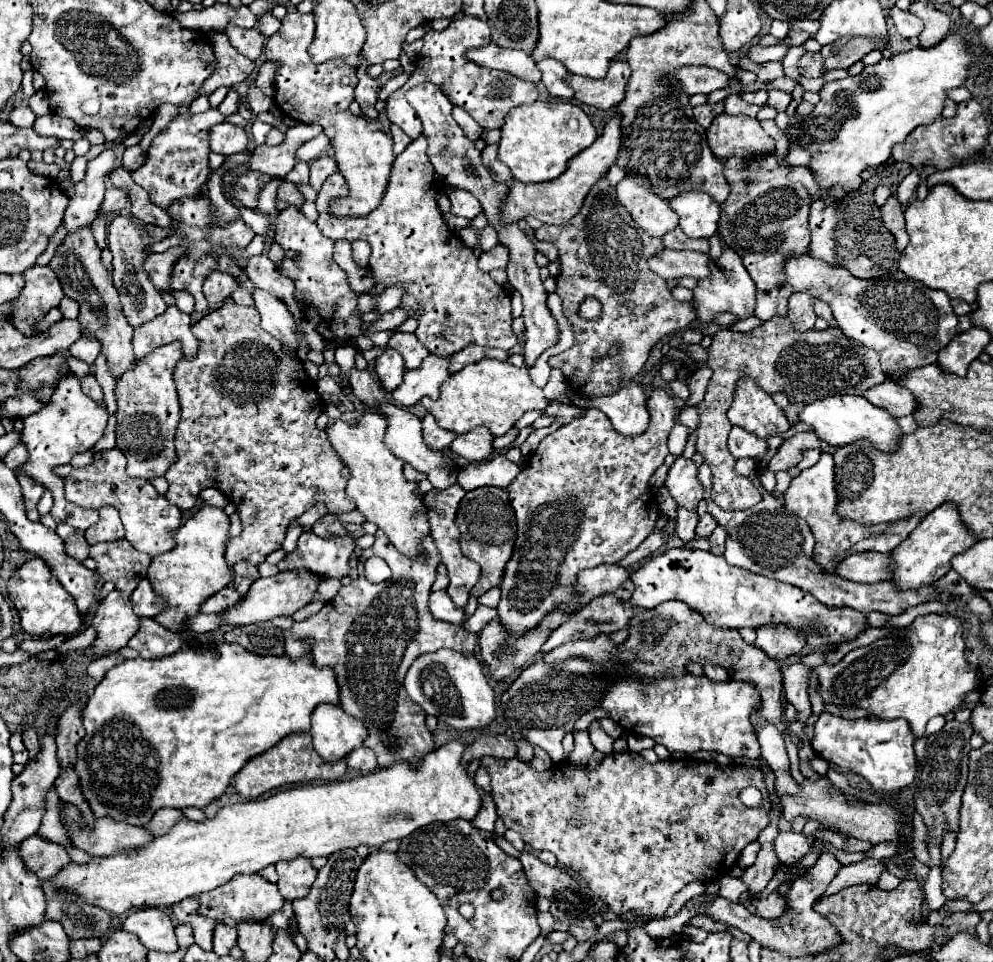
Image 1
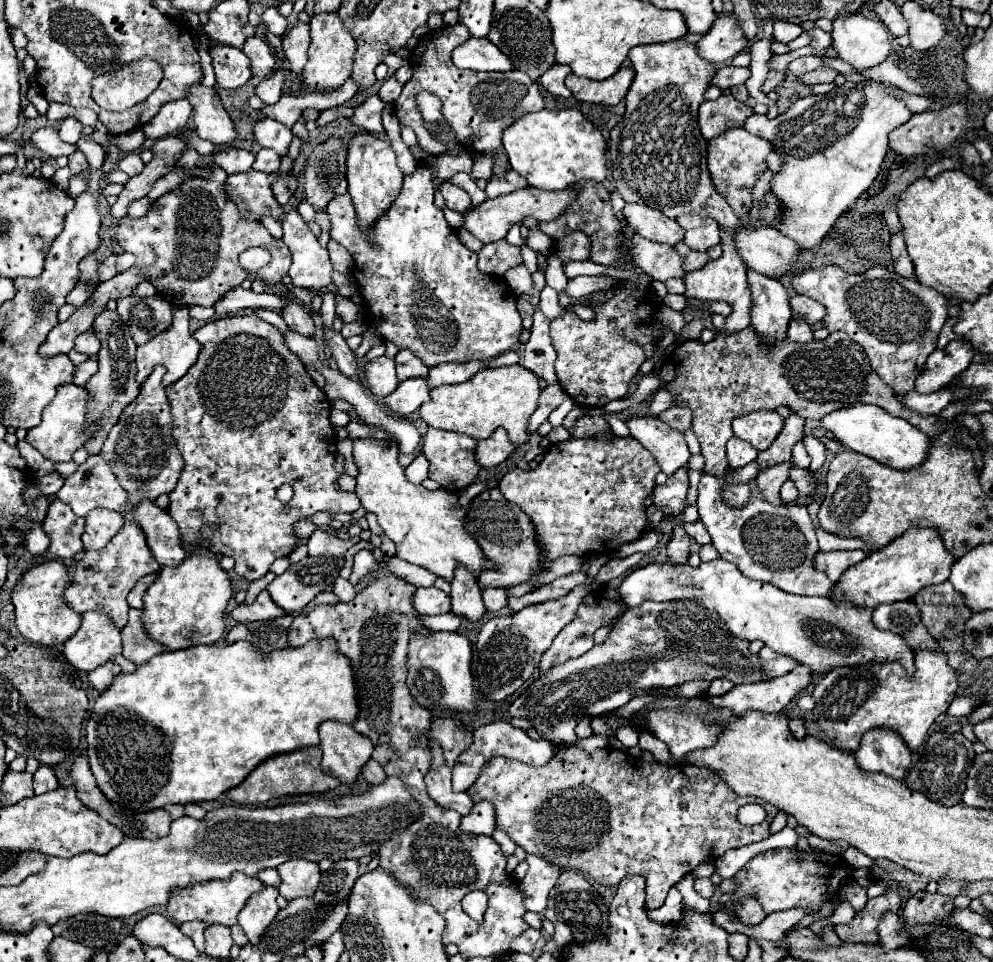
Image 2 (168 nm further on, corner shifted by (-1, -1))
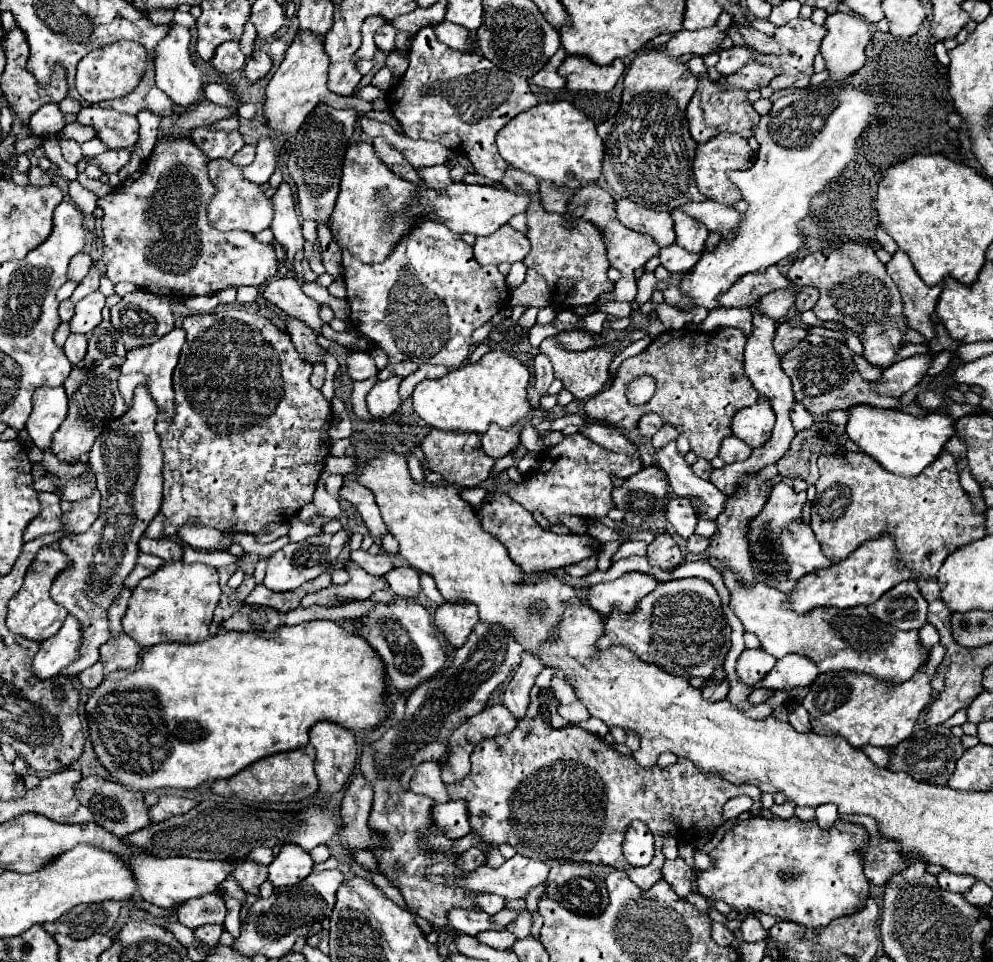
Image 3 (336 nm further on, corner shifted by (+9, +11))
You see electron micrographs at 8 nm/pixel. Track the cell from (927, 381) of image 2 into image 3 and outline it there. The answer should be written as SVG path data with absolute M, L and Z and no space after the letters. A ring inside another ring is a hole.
M912 356L900 360L892 364L888 370L882 370L880 380L870 382L872 390L882 396L900 398L904 392L914 388L926 376L928 366L930 366L930 356Z

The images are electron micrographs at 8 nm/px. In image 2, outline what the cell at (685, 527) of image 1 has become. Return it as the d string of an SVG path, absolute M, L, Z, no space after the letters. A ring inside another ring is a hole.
M678 524L672 532L672 540L668 542L668 560L670 562L686 562L688 560L688 554L690 554L690 536L686 534L684 526Z

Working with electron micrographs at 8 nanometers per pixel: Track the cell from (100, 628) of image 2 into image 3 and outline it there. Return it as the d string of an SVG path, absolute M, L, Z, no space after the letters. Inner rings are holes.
M68 616L60 632L40 644L40 650L34 656L32 664L34 676L40 680L54 678L62 668L76 660L78 646L80 646L80 622L74 616Z

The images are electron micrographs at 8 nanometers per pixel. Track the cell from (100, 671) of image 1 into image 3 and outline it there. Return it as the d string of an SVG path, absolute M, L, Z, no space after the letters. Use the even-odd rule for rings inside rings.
M96 662L94 666L90 666L90 668L86 668L80 676L78 676L78 680L80 680L80 684L84 686L84 688L90 688L90 690L94 690L102 680L104 680L104 674L102 674L102 668L104 668L104 664L100 664L100 662Z

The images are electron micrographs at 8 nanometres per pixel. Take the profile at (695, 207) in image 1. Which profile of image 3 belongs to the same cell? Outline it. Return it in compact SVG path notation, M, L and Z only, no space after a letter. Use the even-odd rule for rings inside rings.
M672 210L672 218L674 218L674 230L676 230L676 244L688 252L704 252L708 228L698 220L684 216L684 212L680 210Z

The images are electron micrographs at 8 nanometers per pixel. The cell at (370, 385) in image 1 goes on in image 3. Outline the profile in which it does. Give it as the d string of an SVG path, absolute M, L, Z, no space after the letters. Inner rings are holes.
M294 276L274 278L274 282L268 282L266 290L264 290L264 298L274 302L288 316L300 318L310 328L314 328L314 330L322 328L322 320L318 316L320 304L302 292L300 282Z

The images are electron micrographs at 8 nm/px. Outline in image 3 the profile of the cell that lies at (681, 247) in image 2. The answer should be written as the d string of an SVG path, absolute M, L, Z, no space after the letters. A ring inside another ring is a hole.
M676 244L660 250L660 264L662 264L666 270L676 272L676 274L688 272L688 270L698 262L698 258L700 258L700 254L684 252L684 248L680 248L680 246L676 246Z

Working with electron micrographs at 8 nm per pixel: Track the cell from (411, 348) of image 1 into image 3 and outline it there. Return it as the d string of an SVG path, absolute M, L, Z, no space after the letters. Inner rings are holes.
M410 360L400 362L400 364L388 364L384 370L378 372L378 380L386 380L386 378L390 378L390 376L406 378L406 376L410 376L410 374L416 372L416 370L418 370L418 366L416 366L414 362L410 362Z

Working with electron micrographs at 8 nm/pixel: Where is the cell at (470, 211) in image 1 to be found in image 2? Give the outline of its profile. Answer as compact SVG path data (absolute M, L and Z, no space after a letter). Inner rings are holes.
M444 182L444 184L440 184L440 192L442 192L442 196L446 200L446 206L450 210L460 212L464 216L472 208L470 194L466 190L462 190L462 188L458 188L458 186L450 184L450 182Z

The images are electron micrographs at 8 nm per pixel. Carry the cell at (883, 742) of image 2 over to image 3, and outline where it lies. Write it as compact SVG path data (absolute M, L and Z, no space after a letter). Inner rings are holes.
M864 746L862 748L864 754L878 766L878 768L886 768L888 766L888 758L890 758L890 752L886 748L876 748L876 746Z

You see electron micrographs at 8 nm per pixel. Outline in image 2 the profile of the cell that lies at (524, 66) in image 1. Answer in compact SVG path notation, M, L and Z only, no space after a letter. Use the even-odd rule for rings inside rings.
M470 38L466 44L458 46L452 52L452 62L458 68L466 70L484 70L484 72L508 72L514 70L512 62L490 44L488 38Z

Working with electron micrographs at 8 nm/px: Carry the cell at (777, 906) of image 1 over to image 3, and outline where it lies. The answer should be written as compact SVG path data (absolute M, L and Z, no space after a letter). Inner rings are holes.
M756 816L748 820L736 820L734 826L724 832L722 840L710 852L712 866L708 870L698 872L696 888L698 892L702 892L706 900L726 902L738 914L740 920L746 920L748 916L756 914L770 914L808 928L818 928L830 924L836 918L850 916L858 912L860 906L864 906L870 890L870 882L864 876L862 868L866 848L866 828L844 820L836 820L828 830L820 828L816 820L802 822L798 816L792 816L788 820L782 820L778 816Z

